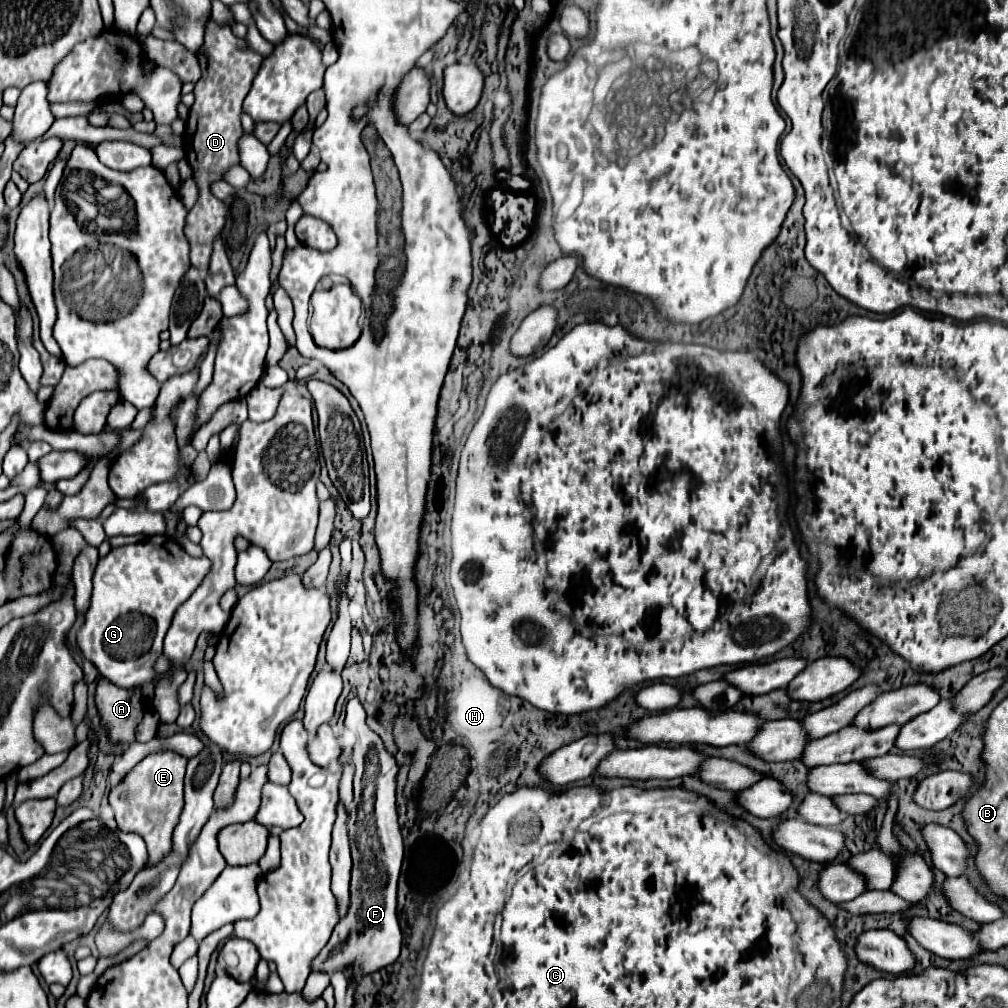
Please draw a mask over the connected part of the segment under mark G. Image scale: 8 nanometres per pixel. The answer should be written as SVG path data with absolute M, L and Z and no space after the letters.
M154 535L134 545L114 547L106 557L98 559L92 577L94 589L90 607L84 615L84 623L76 633L76 641L82 655L98 667L102 677L110 677L110 681L116 681L116 685L122 687L158 685L160 675L154 671L154 663L162 655L162 641L170 627L172 615L176 607L184 603L200 587L204 577L210 573L210 567L212 567L210 559L190 557L168 535Z

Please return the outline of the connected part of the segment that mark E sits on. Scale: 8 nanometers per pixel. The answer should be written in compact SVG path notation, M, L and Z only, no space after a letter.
M156 751L146 755L128 777L116 785L108 799L116 813L116 823L120 831L138 833L144 837L150 849L150 863L156 863L170 851L172 831L184 807L184 777L188 759L176 751Z

